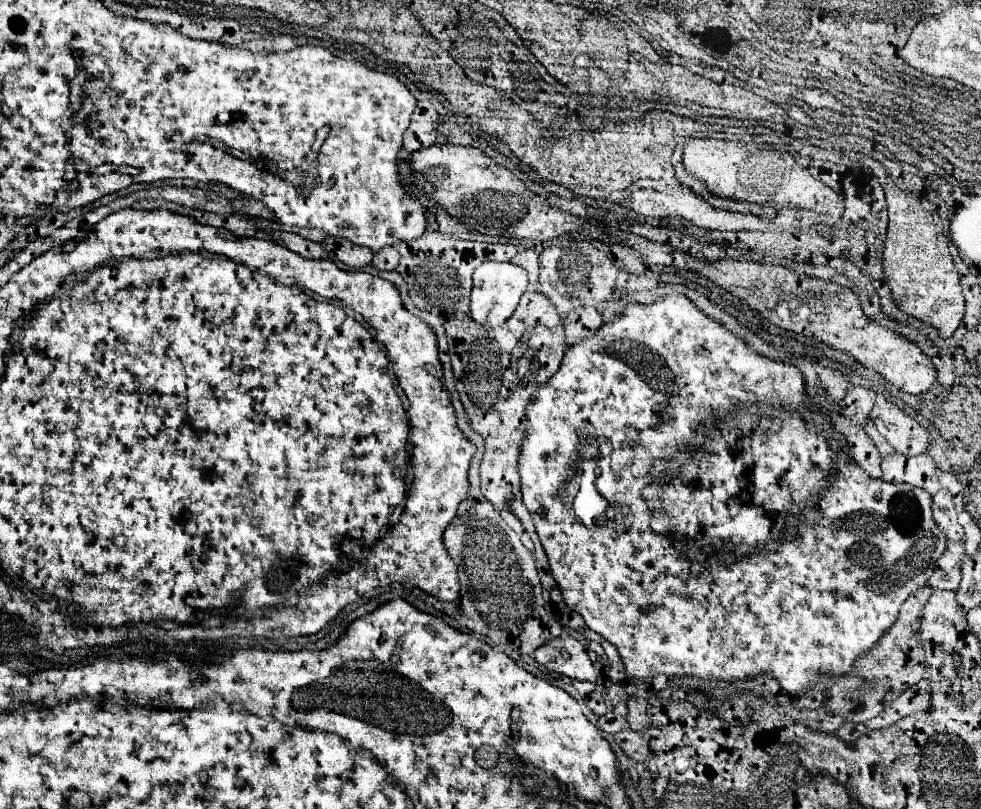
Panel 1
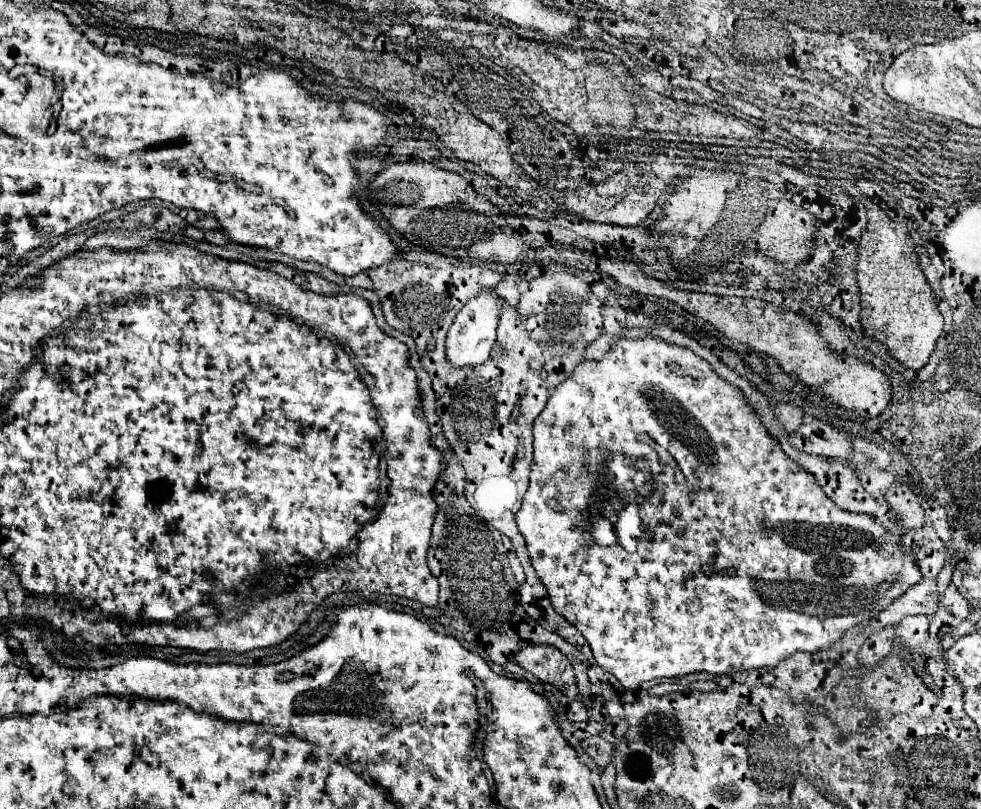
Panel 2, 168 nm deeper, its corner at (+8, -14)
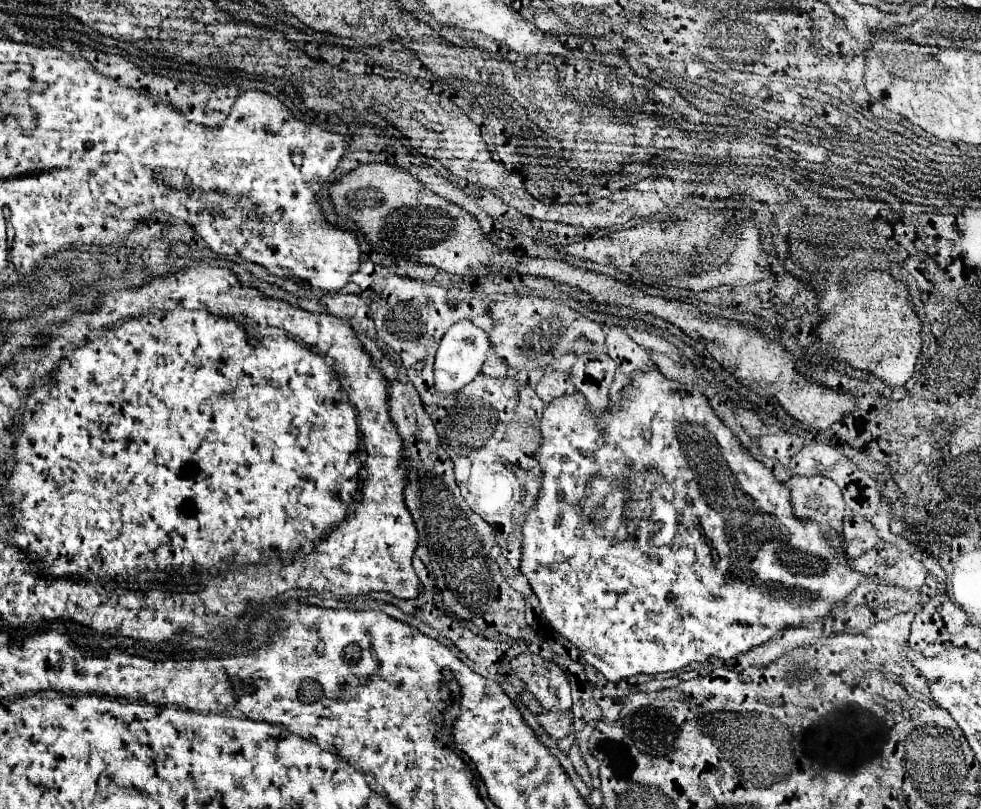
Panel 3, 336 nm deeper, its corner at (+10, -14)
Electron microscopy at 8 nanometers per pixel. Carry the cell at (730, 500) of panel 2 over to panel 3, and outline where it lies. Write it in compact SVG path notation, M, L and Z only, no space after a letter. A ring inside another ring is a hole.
M658 366L638 370L630 376L630 386L622 392L616 404L610 404L602 416L592 416L588 400L574 392L564 398L552 400L540 420L540 448L536 452L536 462L542 466L542 484L536 504L530 508L526 522L522 526L522 560L520 570L530 580L532 592L538 596L542 614L548 618L552 628L568 638L580 652L582 658L600 670L610 682L620 682L636 674L662 674L686 668L690 662L706 662L708 658L736 660L738 656L750 652L752 648L768 642L770 638L782 634L790 626L816 622L832 612L832 608L842 606L846 596L858 586L870 580L870 576L852 570L848 566L848 556L840 548L836 550L820 528L818 522L800 520L794 516L794 506L790 500L790 488L780 482L770 468L758 462L742 442L732 434L732 430L720 420L720 416L710 406L708 396L702 392L674 392L670 390L670 378L666 378ZM612 486L626 492L624 514L638 514L640 532L612 532Z

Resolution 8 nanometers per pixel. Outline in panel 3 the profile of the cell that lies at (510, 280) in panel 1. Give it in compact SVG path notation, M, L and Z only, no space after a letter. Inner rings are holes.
M470 320L456 322L440 340L438 352L436 352L436 362L434 362L434 382L440 392L458 392L462 386L472 382L486 360L486 354L490 350L490 340L488 334L474 326Z

